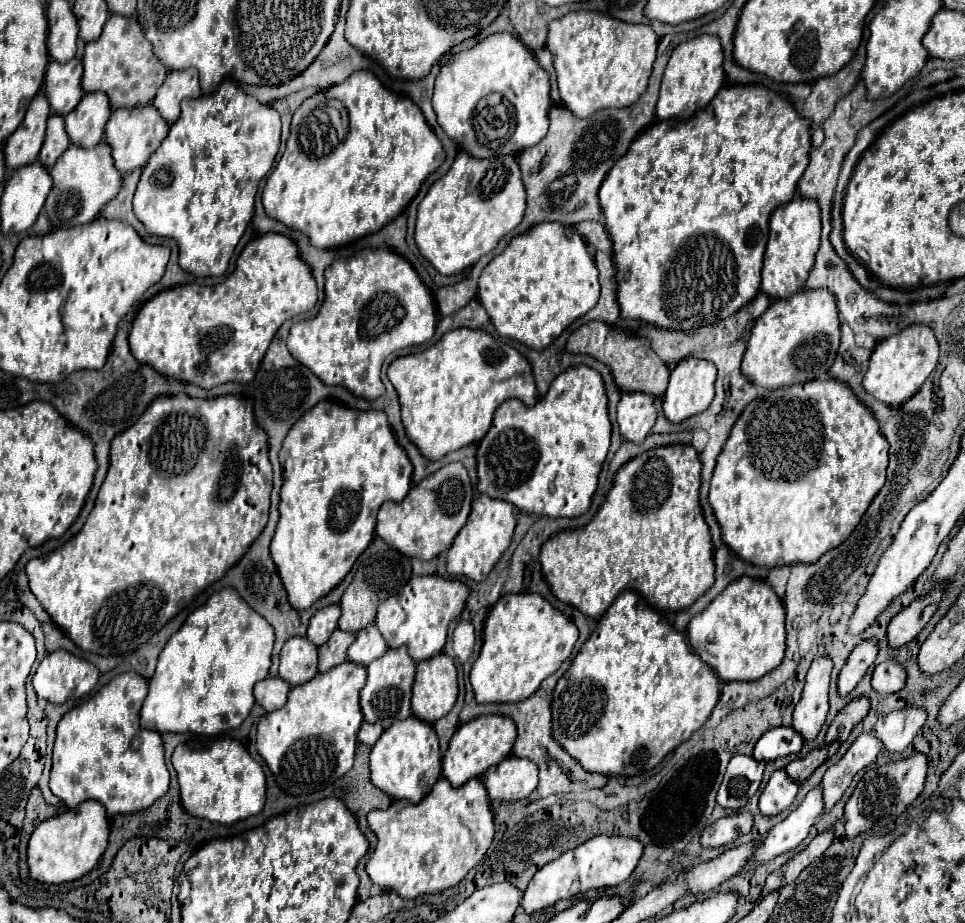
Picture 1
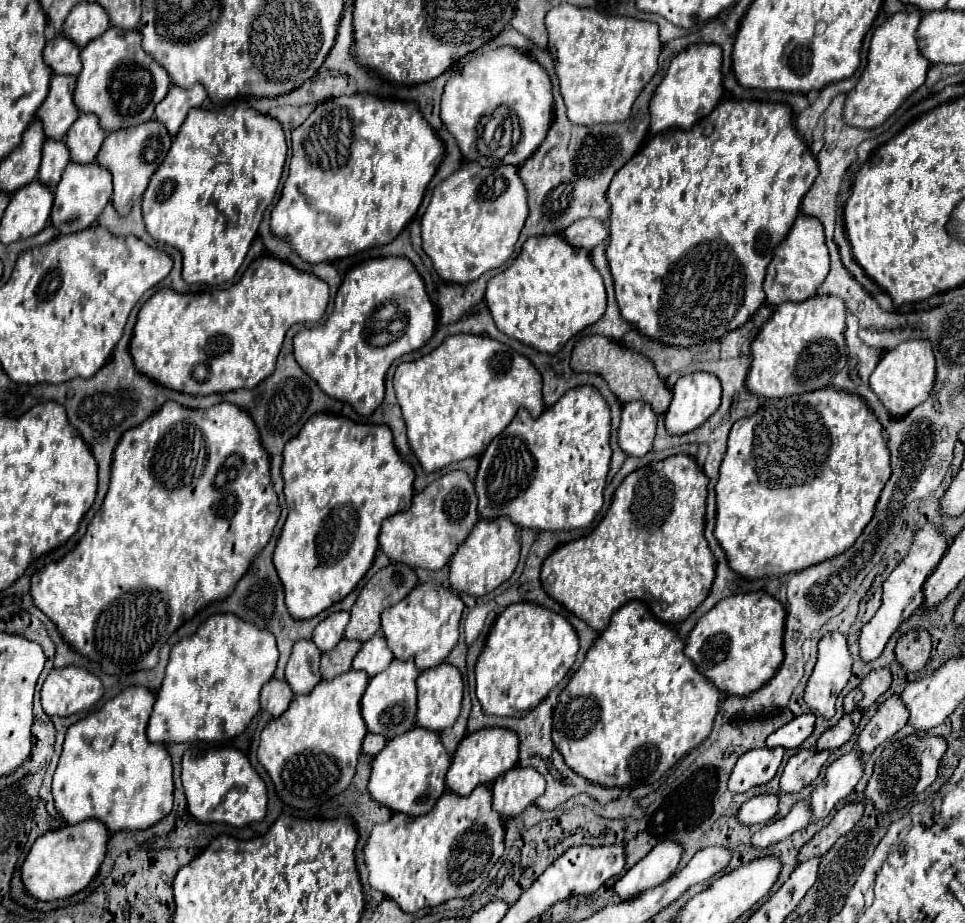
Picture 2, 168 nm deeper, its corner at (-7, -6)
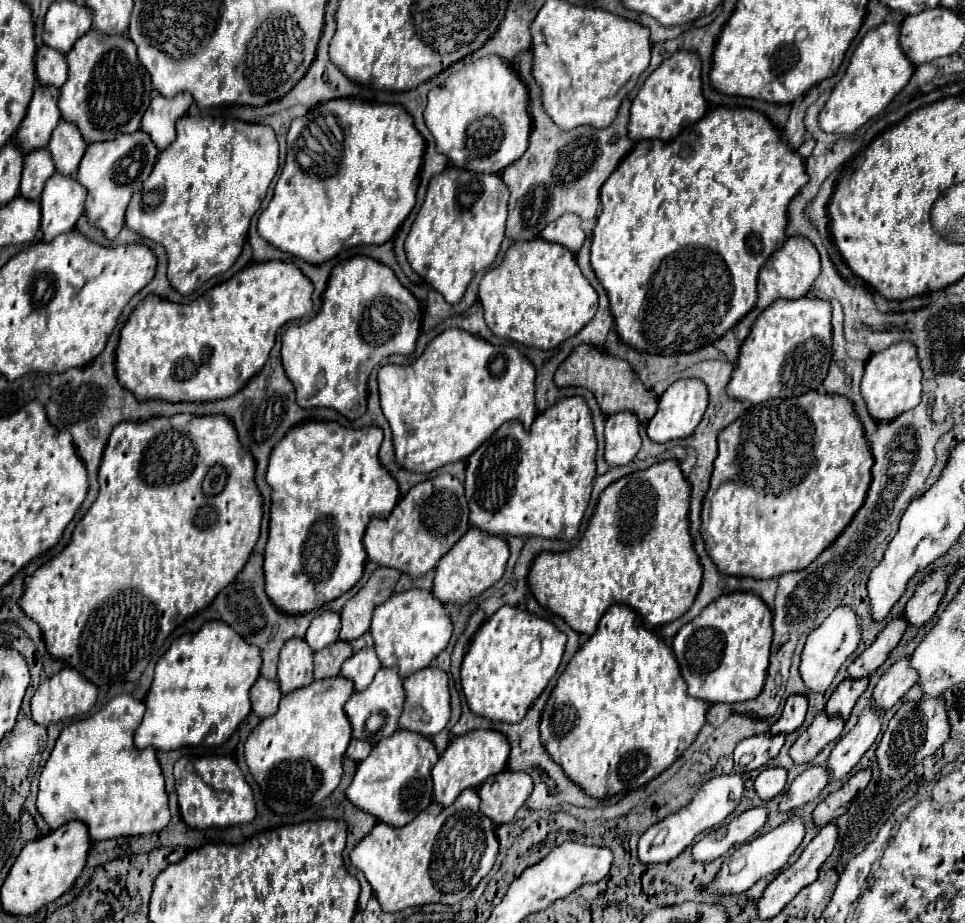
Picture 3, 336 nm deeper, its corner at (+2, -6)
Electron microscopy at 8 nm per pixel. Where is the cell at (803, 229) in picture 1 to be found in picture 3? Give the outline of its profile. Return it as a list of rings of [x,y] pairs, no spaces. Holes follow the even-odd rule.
[[[801,236],[787,238],[787,242],[781,246],[781,250],[773,252],[771,258],[765,262],[765,266],[759,272],[757,308],[765,310],[771,302],[775,302],[779,298],[795,300],[795,298],[805,296],[817,276],[819,276],[819,254],[815,250],[815,246]]]

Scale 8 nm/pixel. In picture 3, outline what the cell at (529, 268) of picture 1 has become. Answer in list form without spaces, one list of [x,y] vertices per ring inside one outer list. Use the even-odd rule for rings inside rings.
[[[543,238],[515,242],[503,262],[483,276],[479,300],[495,336],[539,350],[555,348],[575,336],[597,312],[597,292],[581,274],[573,252]]]

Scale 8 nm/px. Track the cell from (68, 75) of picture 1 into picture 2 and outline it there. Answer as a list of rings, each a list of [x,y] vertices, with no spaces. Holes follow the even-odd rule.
[[[68,74],[52,76],[50,92],[36,112],[38,120],[44,124],[44,134],[48,138],[62,140],[68,128],[76,122],[80,112],[74,106],[74,90],[76,90],[76,76]]]

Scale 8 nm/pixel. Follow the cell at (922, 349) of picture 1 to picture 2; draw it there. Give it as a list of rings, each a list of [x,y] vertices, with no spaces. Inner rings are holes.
[[[908,340],[888,350],[878,362],[876,370],[870,376],[870,388],[882,400],[892,416],[906,416],[918,404],[922,404],[934,386],[936,378],[936,360],[930,346],[930,340]]]

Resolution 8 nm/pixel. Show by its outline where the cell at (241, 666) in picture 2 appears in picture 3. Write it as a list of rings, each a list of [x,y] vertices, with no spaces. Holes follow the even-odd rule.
[[[207,622],[195,634],[179,636],[171,648],[155,664],[155,678],[151,690],[145,698],[145,716],[135,730],[135,746],[139,750],[151,746],[155,750],[179,750],[183,746],[219,746],[229,740],[237,726],[251,712],[249,688],[259,678],[261,652],[259,648],[247,644],[237,632],[233,632],[225,622]]]

